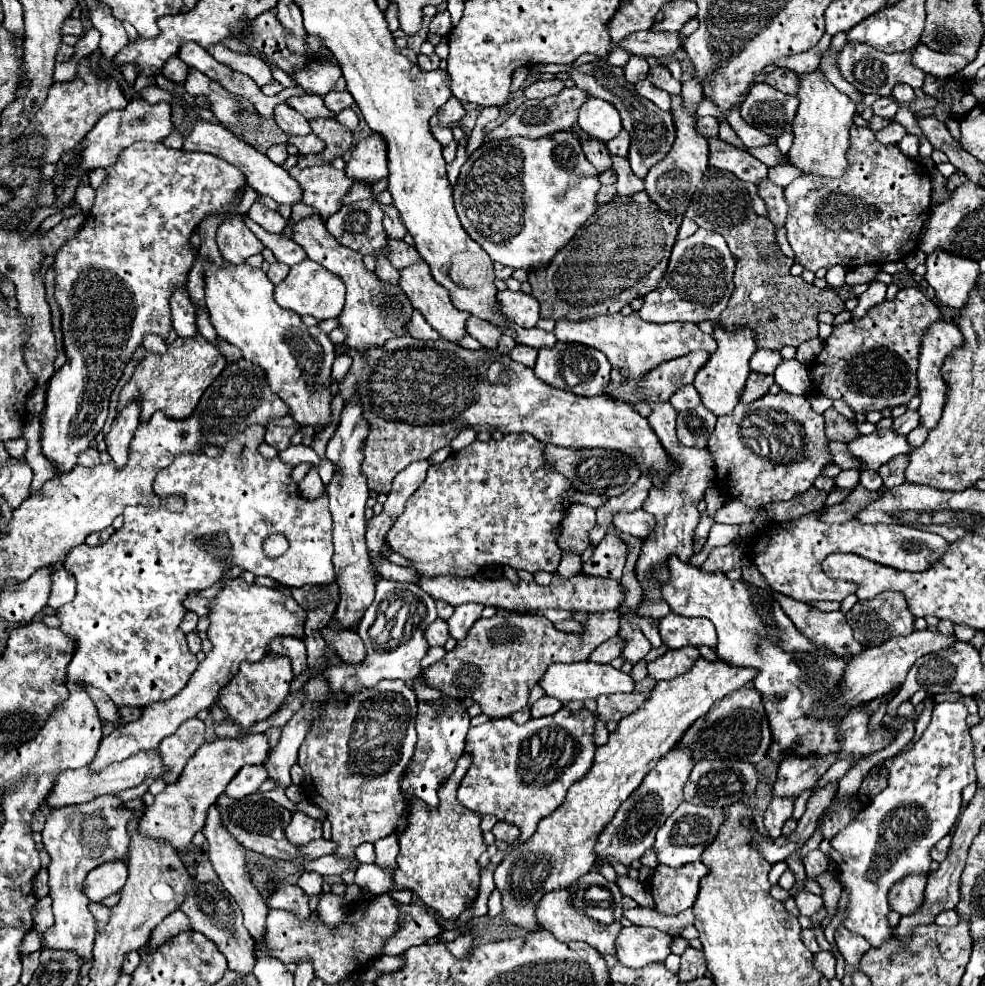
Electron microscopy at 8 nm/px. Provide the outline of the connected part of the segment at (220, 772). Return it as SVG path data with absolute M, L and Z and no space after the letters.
M247 734L243 740L219 738L217 742L203 744L197 754L185 766L175 786L167 786L155 796L155 802L147 806L139 822L139 834L151 840L169 842L177 852L185 850L193 836L205 826L209 806L225 792L227 784L245 764L263 764L267 760L269 742L265 734Z

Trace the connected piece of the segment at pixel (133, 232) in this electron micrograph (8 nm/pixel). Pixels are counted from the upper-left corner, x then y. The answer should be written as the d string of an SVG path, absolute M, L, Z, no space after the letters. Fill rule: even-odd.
M135 142L133 146L129 146L127 150L121 152L121 158L117 162L117 166L107 168L107 182L97 188L97 198L95 198L95 206L91 208L91 212L87 214L85 226L81 228L81 232L77 234L77 238L73 238L73 242L67 242L65 248L61 248L57 252L55 258L55 300L61 306L63 312L63 340L65 340L65 354L67 354L67 364L53 374L53 378L49 380L47 386L47 402L45 402L45 410L43 410L43 418L41 418L41 452L45 454L47 460L53 462L55 472L57 474L67 474L69 470L73 470L77 466L77 456L89 448L89 442L101 432L105 420L107 420L107 408L109 408L109 396L117 384L117 380L123 374L125 362L133 356L133 352L137 350L137 346L141 346L143 336L145 334L159 334L163 338L169 336L171 332L171 310L169 310L169 298L173 294L173 290L177 286L185 284L185 278L193 266L193 252L189 250L189 234L193 234L193 230L199 226L199 222L209 216L209 214L217 214L227 202L231 202L231 198L235 198L235 194L241 190L241 186L245 186L245 174L241 174L235 166L231 166L229 162L215 158L211 154L203 154L203 152L187 152L187 150L171 150L167 146L163 146L163 142Z

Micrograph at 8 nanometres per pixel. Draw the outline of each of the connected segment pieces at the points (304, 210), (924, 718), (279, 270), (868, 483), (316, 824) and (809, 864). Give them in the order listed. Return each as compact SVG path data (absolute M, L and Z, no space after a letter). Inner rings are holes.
M303 202L296 203L295 205L293 205L291 210L292 210L292 214L291 214L292 220L290 220L287 223L286 228L283 230L284 234L286 236L289 236L289 238L291 238L291 228L299 220L302 220L307 216L313 216L313 215L319 216L319 212L317 212L317 210L315 210L310 206L307 206L306 204L303 204Z
M927 696L927 700L924 700L925 708L922 713L919 715L916 723L915 723L915 734L912 740L904 747L904 750L908 750L916 741L920 739L922 733L925 731L927 726L931 721L931 714L933 711L933 700L931 700L931 696Z
M275 262L275 264L271 264L271 268L267 270L267 276L269 276L269 280L271 280L273 284L279 284L279 282L287 276L287 272L289 272L289 266Z
M861 472L861 486L867 490L881 490L883 482L877 472Z
M295 812L291 824L285 828L285 836L295 846L305 846L311 840L321 838L321 822L315 818L309 818L303 812Z
M813 850L807 858L805 858L805 872L811 880L815 880L819 874L827 872L829 870L829 862L827 862L827 856L821 852L821 850Z

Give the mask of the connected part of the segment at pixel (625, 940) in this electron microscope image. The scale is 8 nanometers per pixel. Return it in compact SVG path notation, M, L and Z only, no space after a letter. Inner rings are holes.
M629 926L621 928L617 940L615 940L615 958L619 964L627 968L643 968L651 962L661 962L671 954L671 936L657 930L657 928L645 928L645 926Z

